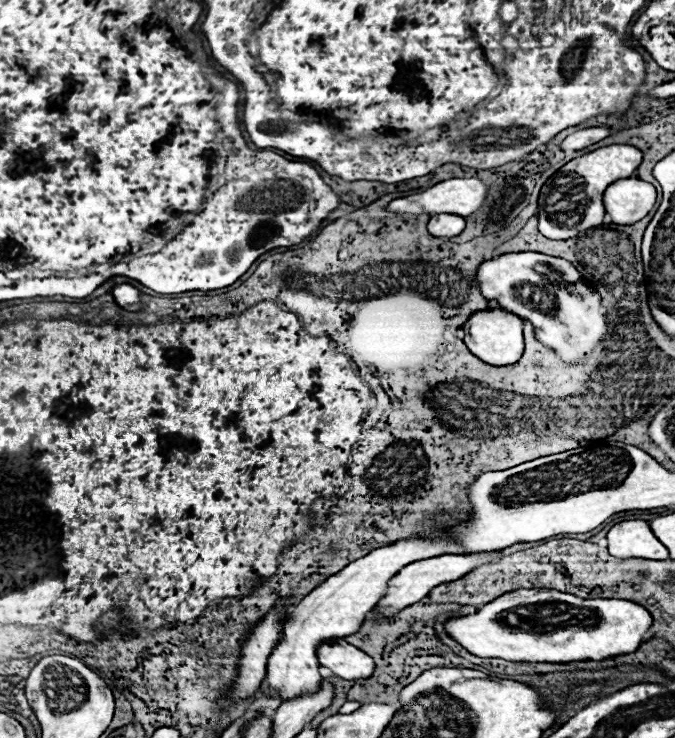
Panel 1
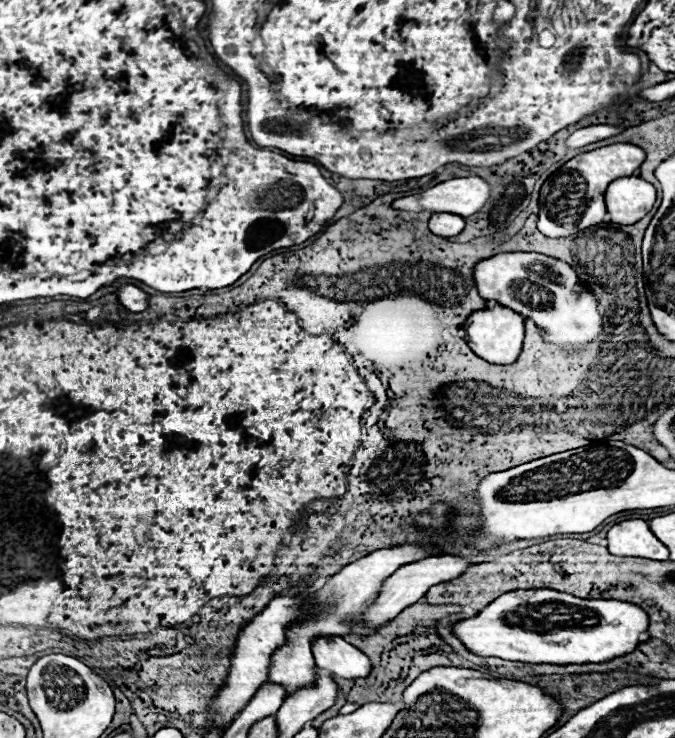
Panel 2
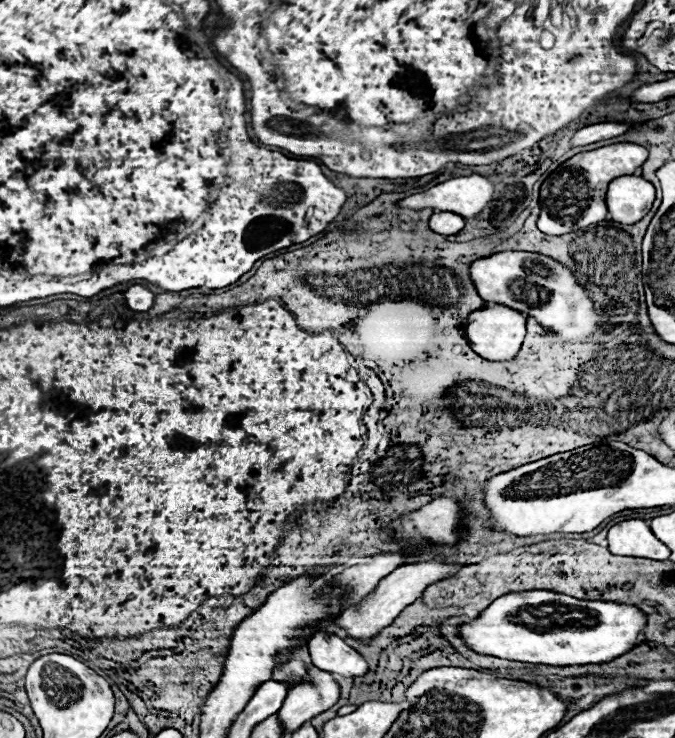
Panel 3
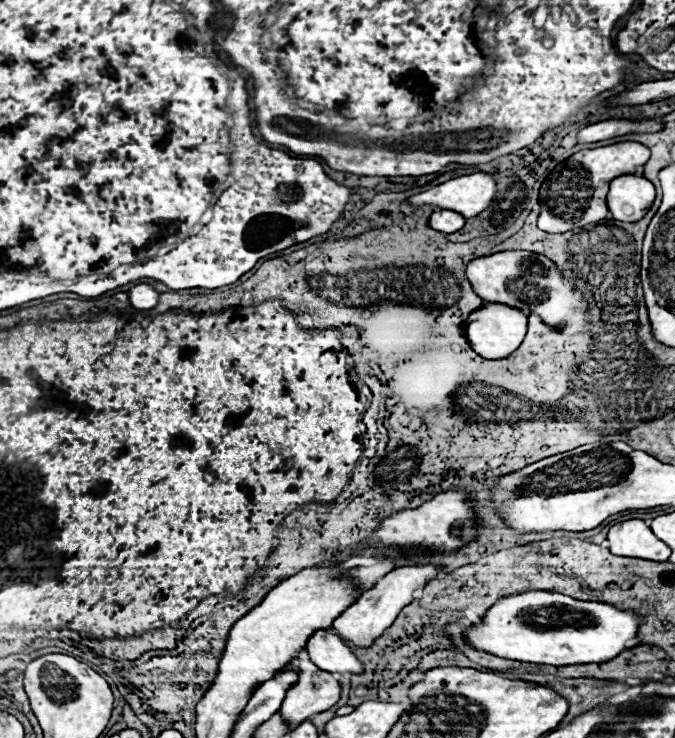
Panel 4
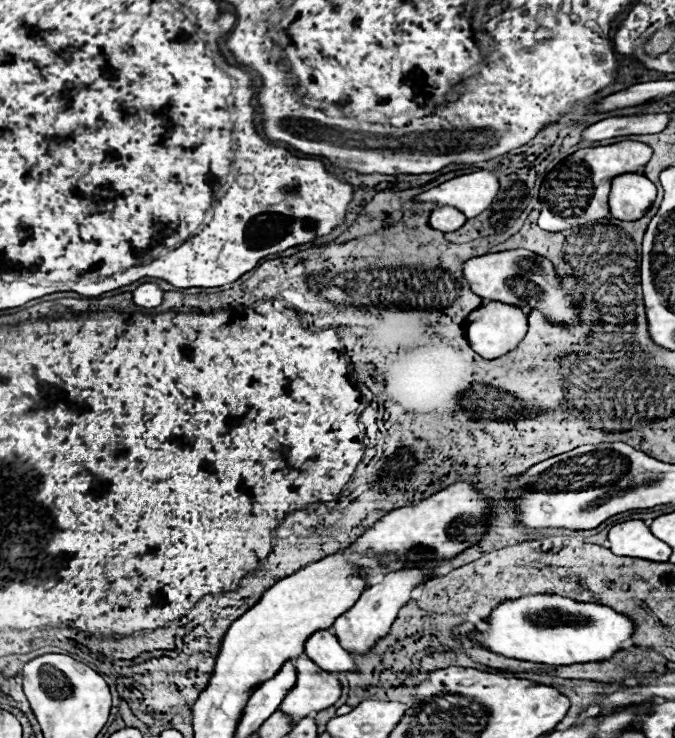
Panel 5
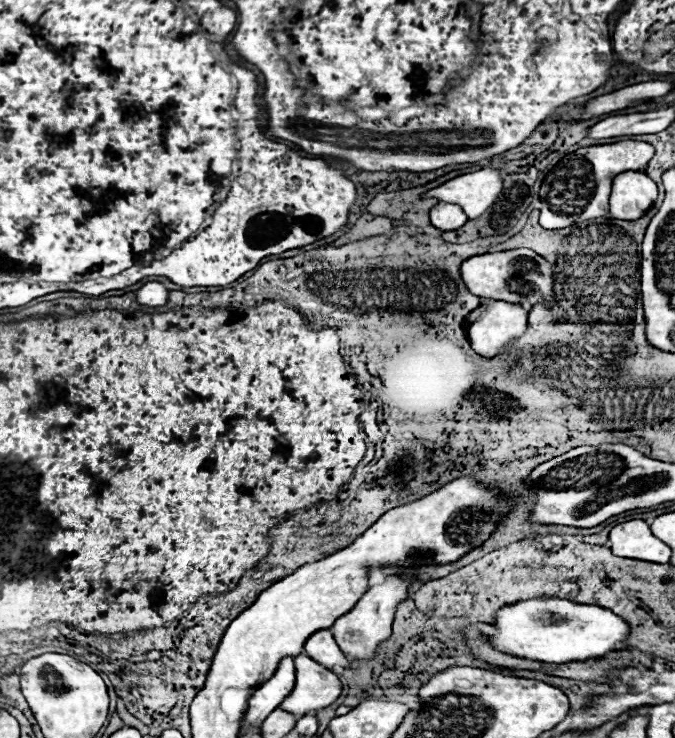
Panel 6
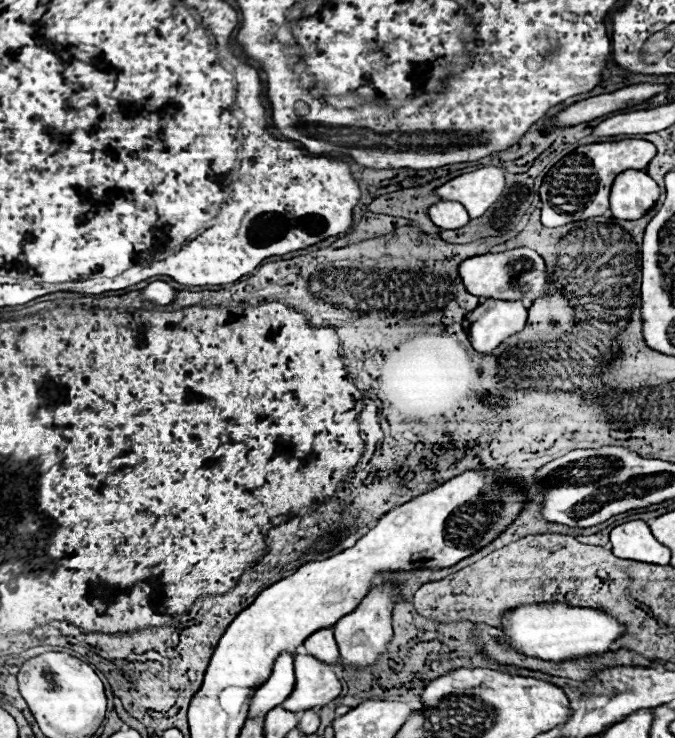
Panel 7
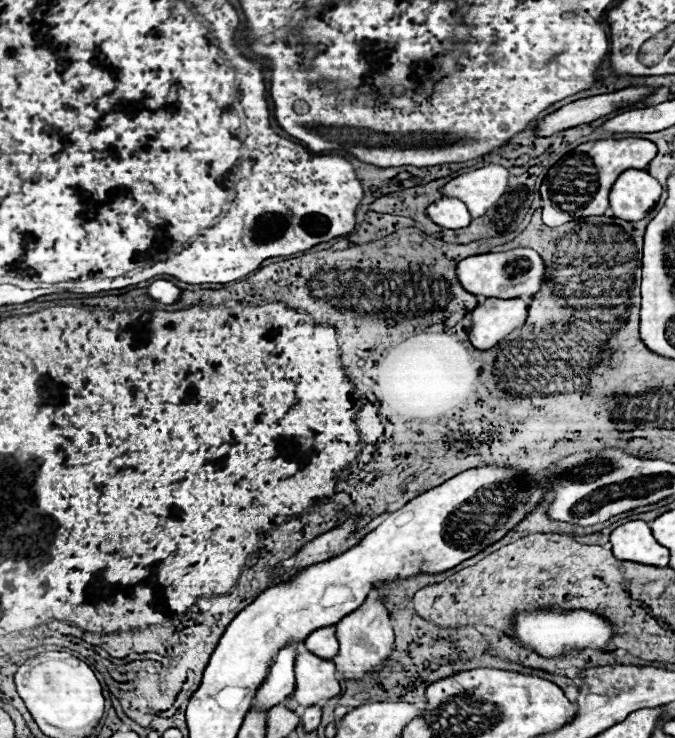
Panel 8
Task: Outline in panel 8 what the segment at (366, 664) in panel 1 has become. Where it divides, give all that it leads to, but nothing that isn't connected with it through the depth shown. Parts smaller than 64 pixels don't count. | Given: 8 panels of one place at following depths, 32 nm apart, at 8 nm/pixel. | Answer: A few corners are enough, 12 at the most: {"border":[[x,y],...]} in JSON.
{"border":[[318,628],[304,640],[308,652],[334,660],[336,628]]}

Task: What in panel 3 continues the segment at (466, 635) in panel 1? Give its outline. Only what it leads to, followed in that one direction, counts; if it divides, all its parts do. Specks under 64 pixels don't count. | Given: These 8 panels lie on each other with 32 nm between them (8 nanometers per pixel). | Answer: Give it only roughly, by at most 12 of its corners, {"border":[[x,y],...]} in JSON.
{"border":[[510,592],[458,628],[484,656],[602,664],[646,626],[628,604]]}

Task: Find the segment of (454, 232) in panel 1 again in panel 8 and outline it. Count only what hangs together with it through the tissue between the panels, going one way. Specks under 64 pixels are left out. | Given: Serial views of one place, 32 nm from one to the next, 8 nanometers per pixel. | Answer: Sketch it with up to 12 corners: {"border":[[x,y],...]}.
{"border":[[442,198],[428,206],[428,216],[442,228],[470,224],[466,204]]}

